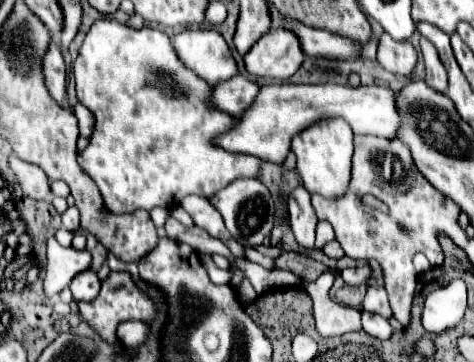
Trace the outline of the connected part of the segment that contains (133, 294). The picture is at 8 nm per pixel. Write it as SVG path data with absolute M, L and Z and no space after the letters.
M111 272L111 276L103 282L101 286L101 292L97 296L97 300L91 300L91 302L79 302L79 312L81 316L93 326L99 330L99 334L107 340L107 342L117 342L117 336L115 336L115 330L117 330L117 324L123 322L123 320L151 320L155 316L155 304L153 300L149 300L143 292L137 290L137 286L133 284L131 276L129 274L123 274L123 272Z

